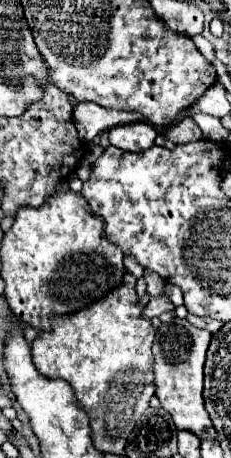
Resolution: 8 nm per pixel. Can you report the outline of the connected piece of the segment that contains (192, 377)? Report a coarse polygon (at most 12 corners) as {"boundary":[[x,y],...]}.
{"boundary":[[157,328],[155,396],[179,430],[215,440],[203,406],[211,332]]}

